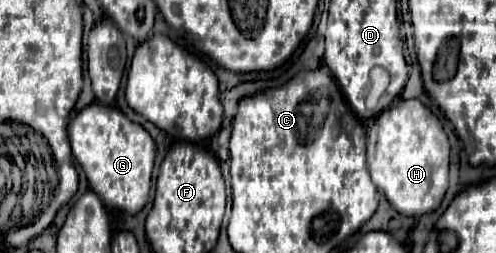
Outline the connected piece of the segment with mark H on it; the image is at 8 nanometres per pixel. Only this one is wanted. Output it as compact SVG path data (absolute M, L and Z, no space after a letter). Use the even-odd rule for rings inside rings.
M402 100L384 110L368 130L368 166L370 176L376 188L386 196L390 206L402 216L420 218L428 212L434 212L448 190L448 164L450 164L450 144L440 120L420 102L420 100Z

